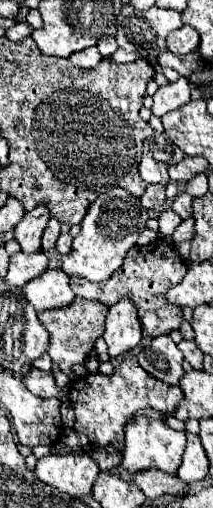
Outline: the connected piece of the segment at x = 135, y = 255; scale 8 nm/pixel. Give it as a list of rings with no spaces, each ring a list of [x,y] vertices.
[[[155,240],[147,246],[131,248],[131,252],[127,254],[127,258],[123,262],[123,268],[119,268],[119,272],[115,272],[115,276],[111,276],[103,282],[89,282],[89,280],[83,280],[81,276],[73,276],[71,288],[73,288],[75,296],[87,298],[87,300],[97,300],[97,302],[103,302],[107,306],[115,304],[119,298],[133,300],[137,310],[139,310],[143,336],[155,338],[155,336],[169,334],[171,330],[177,330],[181,320],[183,320],[181,308],[169,304],[165,300],[165,294],[169,288],[173,288],[175,284],[179,284],[183,280],[185,272],[187,272],[187,266],[179,258],[177,250],[163,240]]]

